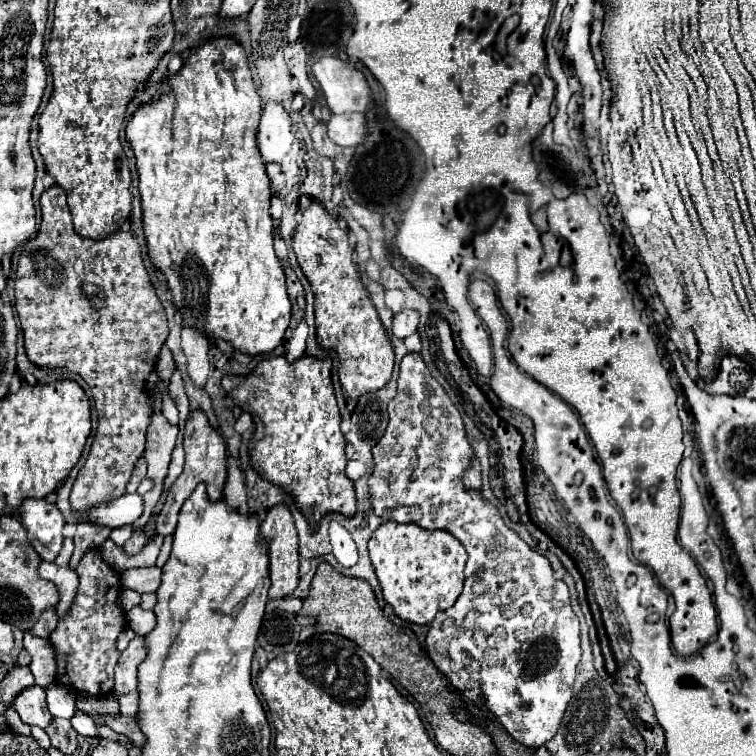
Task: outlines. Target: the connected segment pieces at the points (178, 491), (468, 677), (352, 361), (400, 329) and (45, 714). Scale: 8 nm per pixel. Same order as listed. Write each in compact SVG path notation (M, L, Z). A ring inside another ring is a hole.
M190 413L190 419L186 421L186 429L184 429L184 451L186 451L184 473L172 485L172 489L168 493L168 501L166 501L162 513L156 519L156 535L162 535L162 537L174 533L180 507L192 495L192 491L196 489L196 485L204 483L207 486L206 489L211 489L211 501L214 502L222 497L222 489L224 489L224 483L226 483L224 439L214 429L210 429L210 425L206 425L206 417L202 417L202 413Z
M408 353L402 363L400 363L400 377L398 377L398 393L396 397L390 401L390 407L388 407L388 413L390 413L390 423L388 423L388 429L386 433L382 435L382 439L378 441L378 445L374 447L374 473L370 475L368 479L368 485L370 485L370 501L372 501L372 507L374 507L374 513L382 519L392 519L392 521L398 521L398 523L414 523L422 529L444 529L448 533L452 533L468 551L468 565L466 565L466 581L464 581L464 591L460 593L458 601L454 607L446 609L446 611L440 611L436 615L436 619L432 621L430 625L430 631L426 635L426 653L430 655L430 659L434 661L434 665L450 679L450 683L456 687L456 691L466 699L466 701L482 701L486 703L488 701L488 713L504 727L504 731L518 743L522 743L524 747L530 747L530 749L538 749L542 747L546 741L550 741L558 727L560 727L560 721L562 721L562 715L566 711L566 705L570 703L570 697L572 697L572 683L574 683L574 673L576 673L576 665L580 661L580 627L578 627L578 617L574 615L572 607L570 607L570 595L568 595L568 585L560 579L554 577L554 571L550 567L550 561L542 555L538 555L536 551L532 551L512 529L508 529L498 513L498 509L486 501L480 491L466 491L462 487L462 471L474 463L474 455L472 455L472 447L466 439L466 433L464 433L464 423L462 423L462 417L458 413L458 409L452 405L450 397L446 395L446 391L438 385L438 381L430 375L428 367L424 365L422 357L418 353Z
M312 201L294 231L292 249L298 257L300 269L310 281L316 299L314 309L318 345L338 353L338 375L344 395L358 399L364 393L382 389L392 377L394 347L370 301L368 291L360 281L354 251L348 243L348 231L340 229L338 219L328 215L318 201Z
M404 309L394 315L394 319L392 319L394 337L404 339L404 337L416 333L416 329L418 329L418 313L414 309Z
M32 685L30 689L24 689L14 699L12 707L18 711L20 719L26 725L36 725L36 727L46 729L50 725L50 721L52 721L52 715L50 715L48 705L46 705L46 693L38 685Z

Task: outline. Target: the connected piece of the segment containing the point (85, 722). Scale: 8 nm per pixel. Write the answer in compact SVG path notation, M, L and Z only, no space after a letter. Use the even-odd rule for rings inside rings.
M72 717L72 725L78 735L82 735L86 739L100 739L100 733L98 733L92 717Z

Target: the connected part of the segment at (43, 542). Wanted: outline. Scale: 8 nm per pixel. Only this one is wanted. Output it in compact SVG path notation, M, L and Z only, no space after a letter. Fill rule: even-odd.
M26 499L18 511L18 517L38 555L44 561L54 563L62 547L64 527L64 517L58 507L46 499Z

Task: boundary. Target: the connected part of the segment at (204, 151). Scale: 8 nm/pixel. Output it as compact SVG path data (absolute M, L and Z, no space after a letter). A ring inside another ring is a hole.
M230 37L212 39L204 45L196 47L188 61L184 63L182 71L168 77L168 83L172 87L172 93L158 95L154 103L142 105L134 117L126 123L126 139L134 151L136 157L136 169L138 169L138 189L142 199L142 223L144 223L144 235L148 245L148 257L152 265L164 273L166 283L172 291L172 303L176 311L182 315L182 323L188 327L198 329L208 341L228 341L236 351L244 355L262 355L274 351L284 337L284 331L290 323L290 299L286 293L286 277L282 271L282 265L274 253L274 233L272 233L272 219L270 219L270 179L264 169L264 161L260 157L258 145L256 145L256 131L260 121L260 97L256 93L256 85L250 75L248 59L240 43L236 43Z

